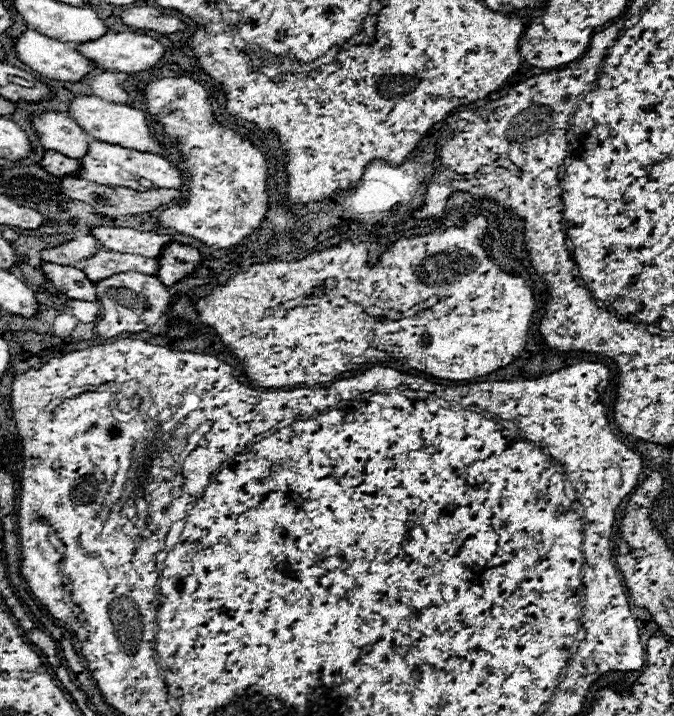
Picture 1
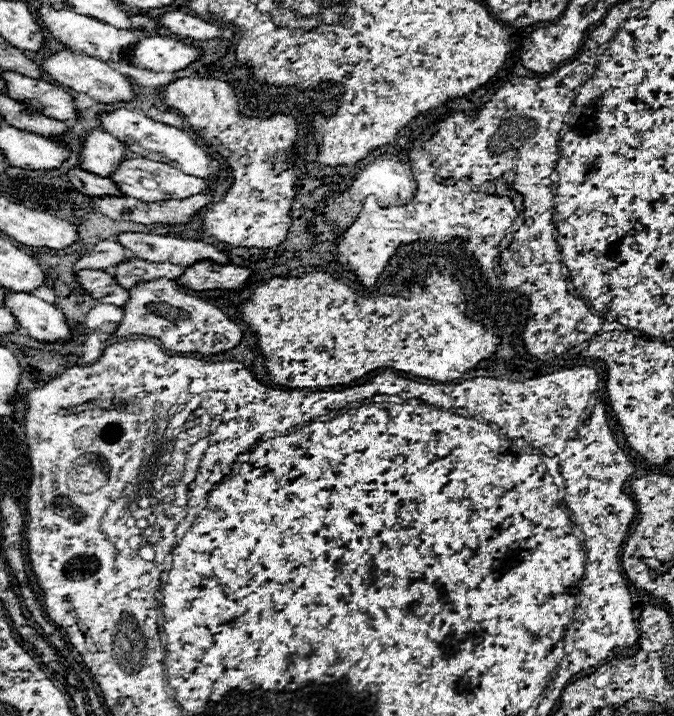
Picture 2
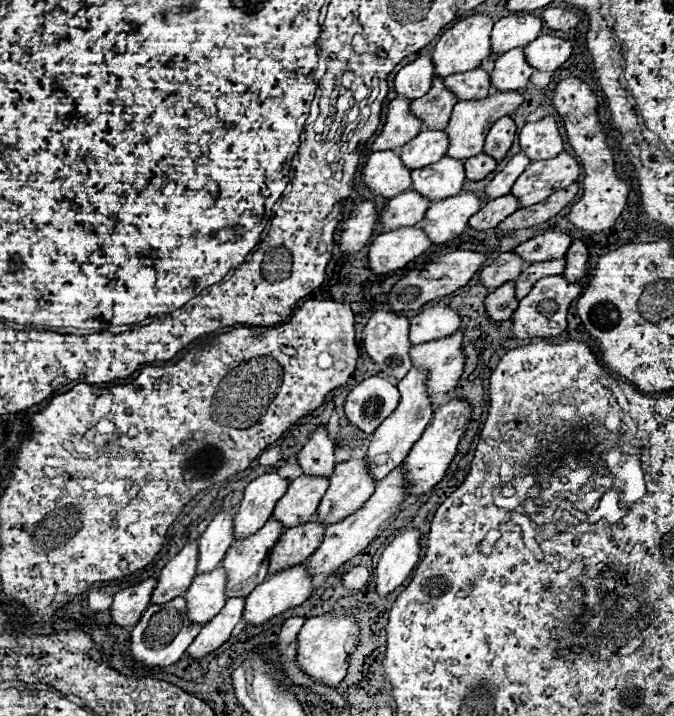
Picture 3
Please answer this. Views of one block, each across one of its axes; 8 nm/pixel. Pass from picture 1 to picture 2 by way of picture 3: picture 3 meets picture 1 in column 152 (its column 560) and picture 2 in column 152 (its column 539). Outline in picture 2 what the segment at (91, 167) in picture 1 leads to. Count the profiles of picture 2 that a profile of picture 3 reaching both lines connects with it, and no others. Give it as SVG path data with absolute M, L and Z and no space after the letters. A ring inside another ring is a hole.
M130 158L126 160L112 176L112 180L118 180L118 186L122 186L122 192L128 196L134 196L142 202L158 202L158 200L186 200L194 194L202 194L208 190L208 182L196 176L188 176L180 172L178 168L164 164L164 162L154 162L148 158Z

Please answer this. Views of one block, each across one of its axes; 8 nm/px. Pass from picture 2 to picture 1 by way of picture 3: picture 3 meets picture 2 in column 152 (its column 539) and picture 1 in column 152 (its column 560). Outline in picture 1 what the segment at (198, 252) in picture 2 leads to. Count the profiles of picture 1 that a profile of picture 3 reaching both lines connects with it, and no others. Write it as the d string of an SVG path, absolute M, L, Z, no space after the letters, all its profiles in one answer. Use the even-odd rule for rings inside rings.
M96 226L90 228L90 234L102 242L104 248L114 248L114 252L142 252L142 256L160 256L164 244L172 242L170 236L120 226Z

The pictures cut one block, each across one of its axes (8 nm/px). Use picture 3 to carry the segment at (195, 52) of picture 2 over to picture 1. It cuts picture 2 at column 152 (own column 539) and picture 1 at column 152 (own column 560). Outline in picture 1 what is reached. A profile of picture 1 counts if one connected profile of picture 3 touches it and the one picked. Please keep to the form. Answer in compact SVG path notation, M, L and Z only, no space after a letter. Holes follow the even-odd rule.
M106 32L98 40L78 44L76 50L100 68L114 72L148 70L164 54L158 40L134 32Z

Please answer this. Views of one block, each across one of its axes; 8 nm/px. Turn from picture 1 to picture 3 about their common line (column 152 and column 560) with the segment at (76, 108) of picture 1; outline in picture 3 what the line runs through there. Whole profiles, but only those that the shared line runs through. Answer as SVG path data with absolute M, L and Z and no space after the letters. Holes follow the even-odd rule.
M546 116L538 122L528 122L518 138L520 148L530 160L546 160L558 156L564 150L564 140L560 136L554 116Z

